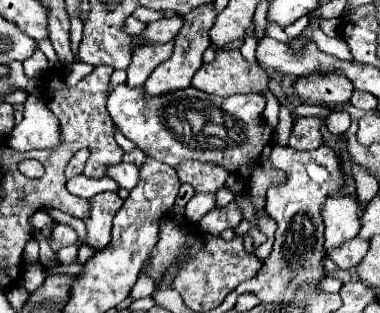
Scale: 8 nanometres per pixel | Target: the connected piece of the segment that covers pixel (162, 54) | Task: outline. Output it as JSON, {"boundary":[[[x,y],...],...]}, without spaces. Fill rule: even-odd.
{"boundary":[[[173,40],[165,44],[143,44],[133,52],[133,60],[127,68],[127,84],[131,88],[139,88],[145,84],[147,76],[155,70],[157,64],[167,60],[173,52]]]}

